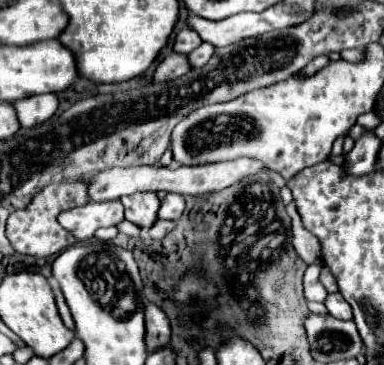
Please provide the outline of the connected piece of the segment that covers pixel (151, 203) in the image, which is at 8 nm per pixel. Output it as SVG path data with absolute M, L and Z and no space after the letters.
M136 192L122 198L122 204L126 208L126 220L142 228L150 228L158 218L156 216L160 208L158 192Z

